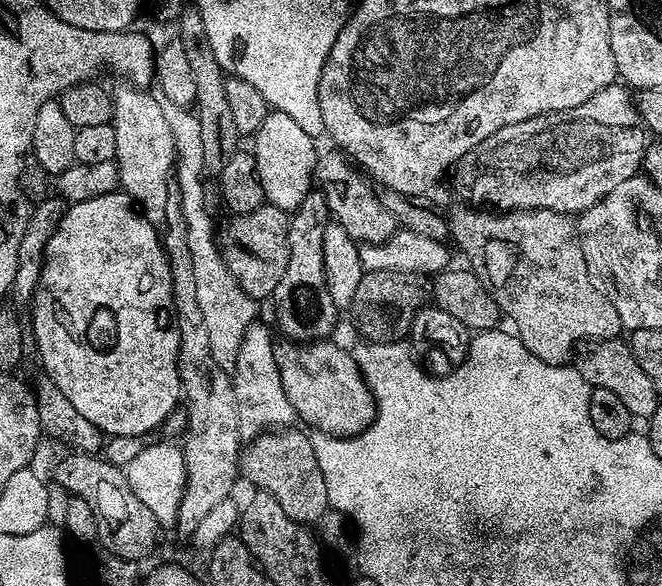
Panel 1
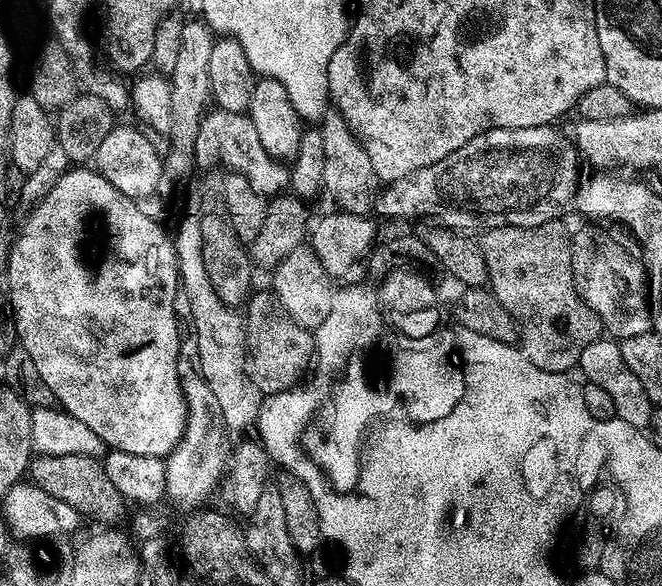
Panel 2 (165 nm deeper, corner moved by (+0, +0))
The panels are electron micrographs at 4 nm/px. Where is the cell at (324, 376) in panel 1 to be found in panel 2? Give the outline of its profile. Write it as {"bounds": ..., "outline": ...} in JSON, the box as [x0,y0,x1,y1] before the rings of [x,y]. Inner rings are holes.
{"bounds":[243,290,316,396],"outline":[[[265,290],[265,292],[253,291],[248,298],[246,311],[248,311],[248,318],[246,316],[243,321],[246,340],[246,373],[261,390],[262,396],[278,394],[280,391],[292,388],[303,381],[310,365],[313,363],[316,351],[316,341],[313,333],[307,328],[298,326],[298,322],[294,322],[294,318],[290,318],[284,313],[284,309],[276,301],[276,293],[271,290]]]}

